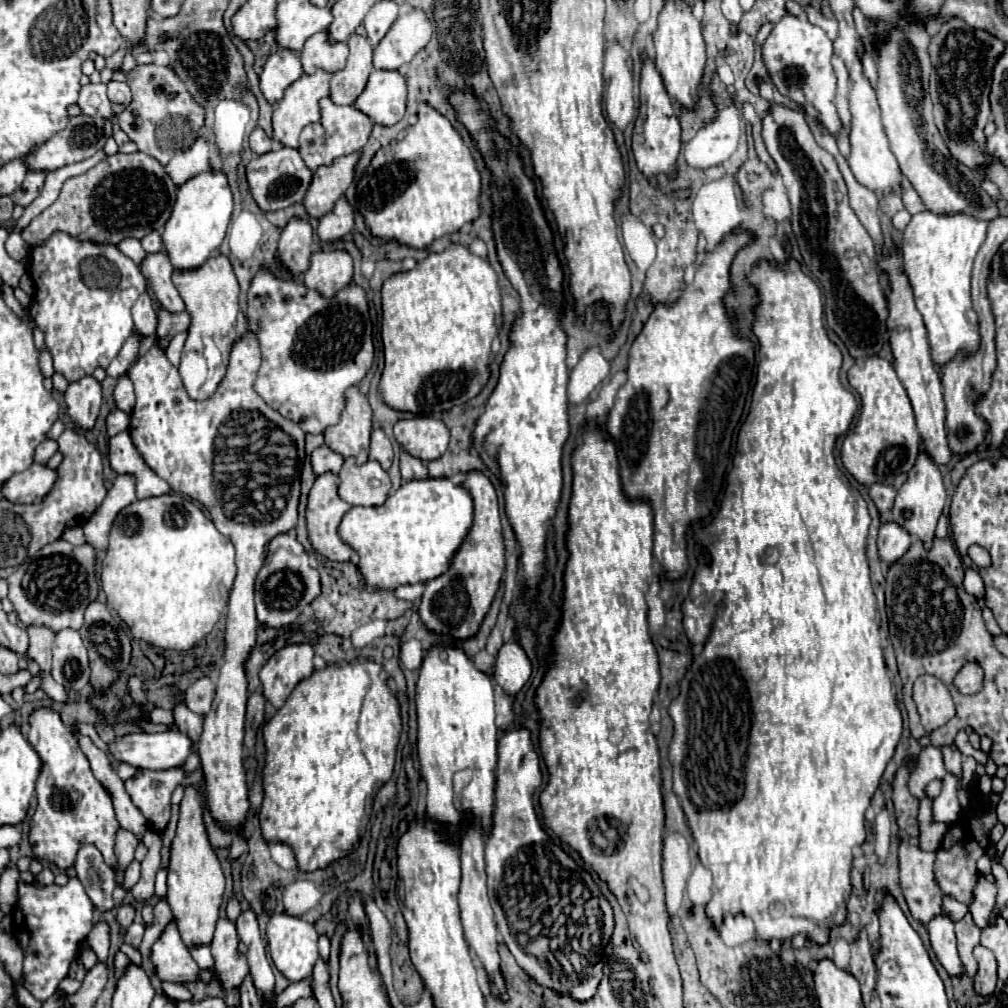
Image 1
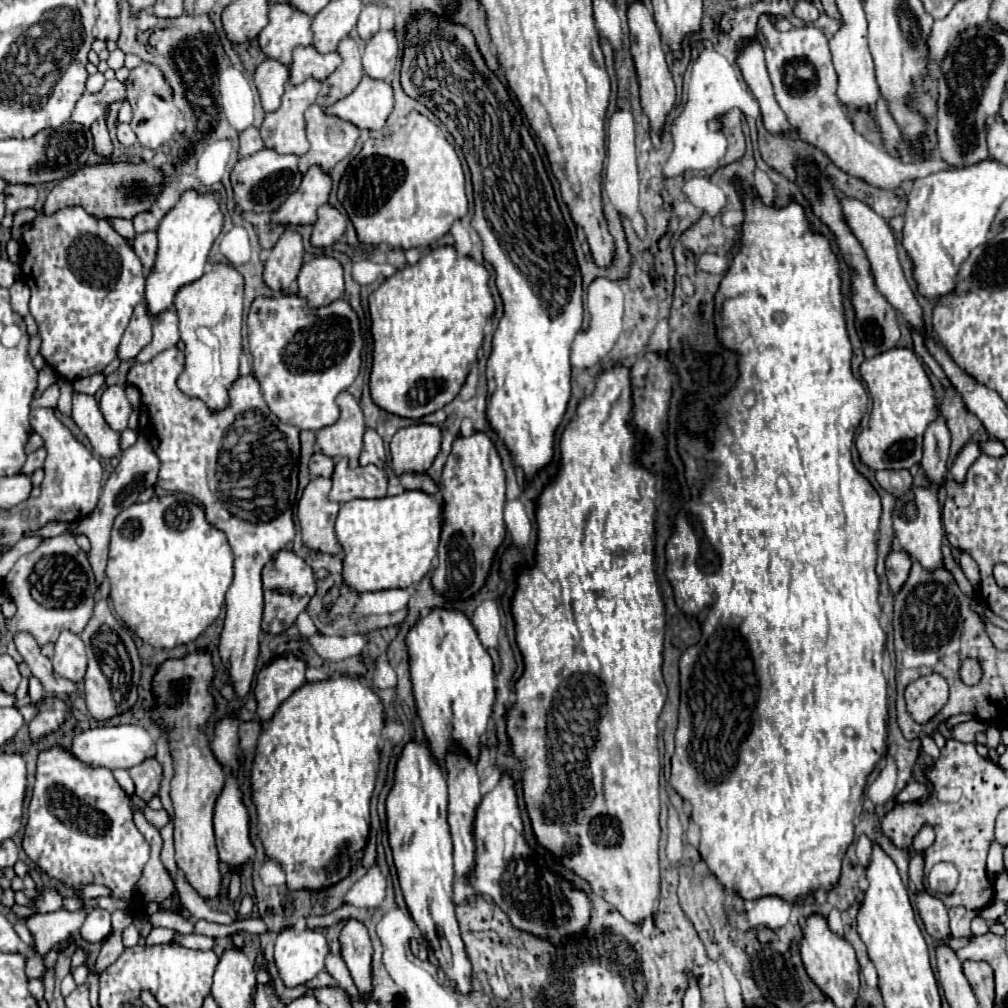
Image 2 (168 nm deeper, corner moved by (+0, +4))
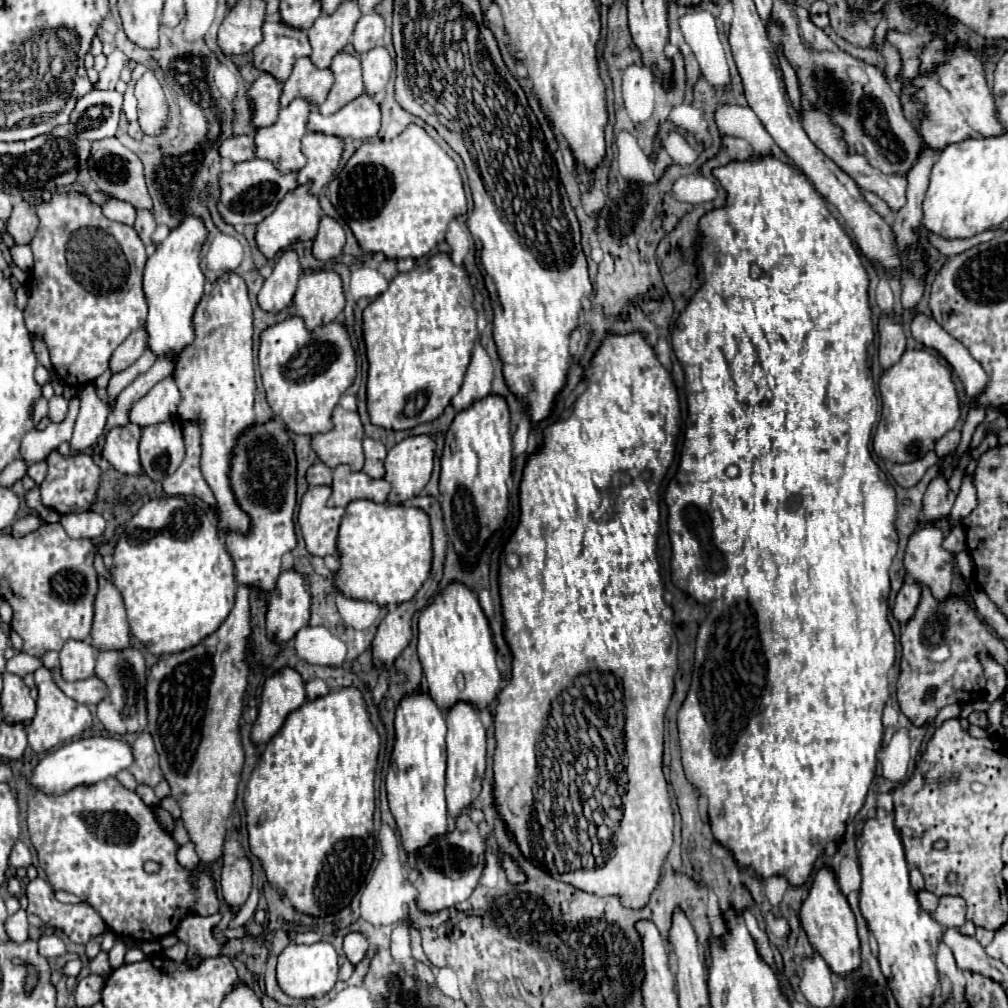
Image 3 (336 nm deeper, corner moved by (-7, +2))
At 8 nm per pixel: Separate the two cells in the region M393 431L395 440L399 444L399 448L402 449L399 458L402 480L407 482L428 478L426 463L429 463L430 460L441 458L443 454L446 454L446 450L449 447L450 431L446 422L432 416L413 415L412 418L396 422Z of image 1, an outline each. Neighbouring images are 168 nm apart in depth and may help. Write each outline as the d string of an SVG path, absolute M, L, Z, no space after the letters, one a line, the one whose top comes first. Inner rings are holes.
M413 415L399 420L393 431L399 448L423 463L441 458L449 447L450 431L446 422L432 416Z
M403 449L399 458L399 466L401 469L400 475L404 482L428 478L426 463L423 463L423 460L419 460L419 458L415 458L415 456L411 456Z

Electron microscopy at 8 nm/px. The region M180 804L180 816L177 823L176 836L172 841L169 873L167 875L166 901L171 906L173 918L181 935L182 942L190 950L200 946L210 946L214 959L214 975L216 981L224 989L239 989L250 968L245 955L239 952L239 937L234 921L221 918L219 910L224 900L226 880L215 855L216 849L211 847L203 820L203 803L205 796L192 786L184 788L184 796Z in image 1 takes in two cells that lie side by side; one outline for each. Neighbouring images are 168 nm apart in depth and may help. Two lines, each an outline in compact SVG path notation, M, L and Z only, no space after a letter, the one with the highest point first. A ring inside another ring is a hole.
M192 786L184 788L180 804L180 816L176 836L172 841L169 873L167 875L166 901L171 906L173 918L181 935L182 942L190 950L200 946L210 946L220 918L219 910L224 900L226 880L211 847L203 820L203 803L205 796Z
M219 918L211 941L211 955L214 959L214 975L216 981L224 989L239 989L250 968L245 955L239 952L239 937L234 921Z

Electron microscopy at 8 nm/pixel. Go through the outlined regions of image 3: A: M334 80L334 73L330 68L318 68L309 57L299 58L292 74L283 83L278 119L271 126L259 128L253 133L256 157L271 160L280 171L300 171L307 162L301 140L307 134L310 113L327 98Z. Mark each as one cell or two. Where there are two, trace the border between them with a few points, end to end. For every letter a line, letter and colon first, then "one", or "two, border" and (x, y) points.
A: two, border (281, 107), (298, 96), (306, 97), (316, 107)

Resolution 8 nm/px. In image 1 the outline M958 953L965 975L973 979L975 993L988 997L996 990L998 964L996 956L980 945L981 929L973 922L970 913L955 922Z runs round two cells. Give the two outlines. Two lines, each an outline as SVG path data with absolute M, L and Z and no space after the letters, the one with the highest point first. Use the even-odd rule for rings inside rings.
M970 913L962 920L955 922L958 953L965 969L965 975L975 977L978 965L973 955L973 949L980 945L981 929L973 922Z
M978 945L973 949L973 955L978 965L977 973L972 978L975 993L982 997L988 997L996 990L996 982L998 980L996 956L982 945Z

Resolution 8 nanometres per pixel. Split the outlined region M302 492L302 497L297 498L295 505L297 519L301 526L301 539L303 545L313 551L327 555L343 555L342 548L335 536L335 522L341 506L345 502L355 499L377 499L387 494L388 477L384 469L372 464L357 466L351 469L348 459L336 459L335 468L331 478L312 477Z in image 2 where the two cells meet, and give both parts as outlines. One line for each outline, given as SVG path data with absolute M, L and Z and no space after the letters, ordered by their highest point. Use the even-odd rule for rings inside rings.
M336 459L328 498L341 505L355 499L377 499L387 494L388 477L384 469L372 464L351 469L348 459Z
M312 477L310 481L295 505L303 545L313 551L341 556L342 548L334 527L342 505L328 498L332 480Z

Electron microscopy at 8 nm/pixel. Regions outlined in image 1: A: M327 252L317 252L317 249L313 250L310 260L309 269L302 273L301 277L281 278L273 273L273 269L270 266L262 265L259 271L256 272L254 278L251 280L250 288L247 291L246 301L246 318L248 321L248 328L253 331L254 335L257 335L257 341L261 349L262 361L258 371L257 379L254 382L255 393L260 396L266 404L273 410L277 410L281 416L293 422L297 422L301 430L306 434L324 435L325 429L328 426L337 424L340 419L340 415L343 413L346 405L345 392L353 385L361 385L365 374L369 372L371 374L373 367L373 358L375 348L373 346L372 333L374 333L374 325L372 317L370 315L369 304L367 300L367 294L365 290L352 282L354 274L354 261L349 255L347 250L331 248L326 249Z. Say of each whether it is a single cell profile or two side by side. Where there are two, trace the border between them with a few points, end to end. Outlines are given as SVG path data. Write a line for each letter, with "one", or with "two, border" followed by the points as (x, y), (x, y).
A: two, border (300, 277), (300, 280), (307, 287), (316, 289), (327, 298), (349, 282), (352, 282)

